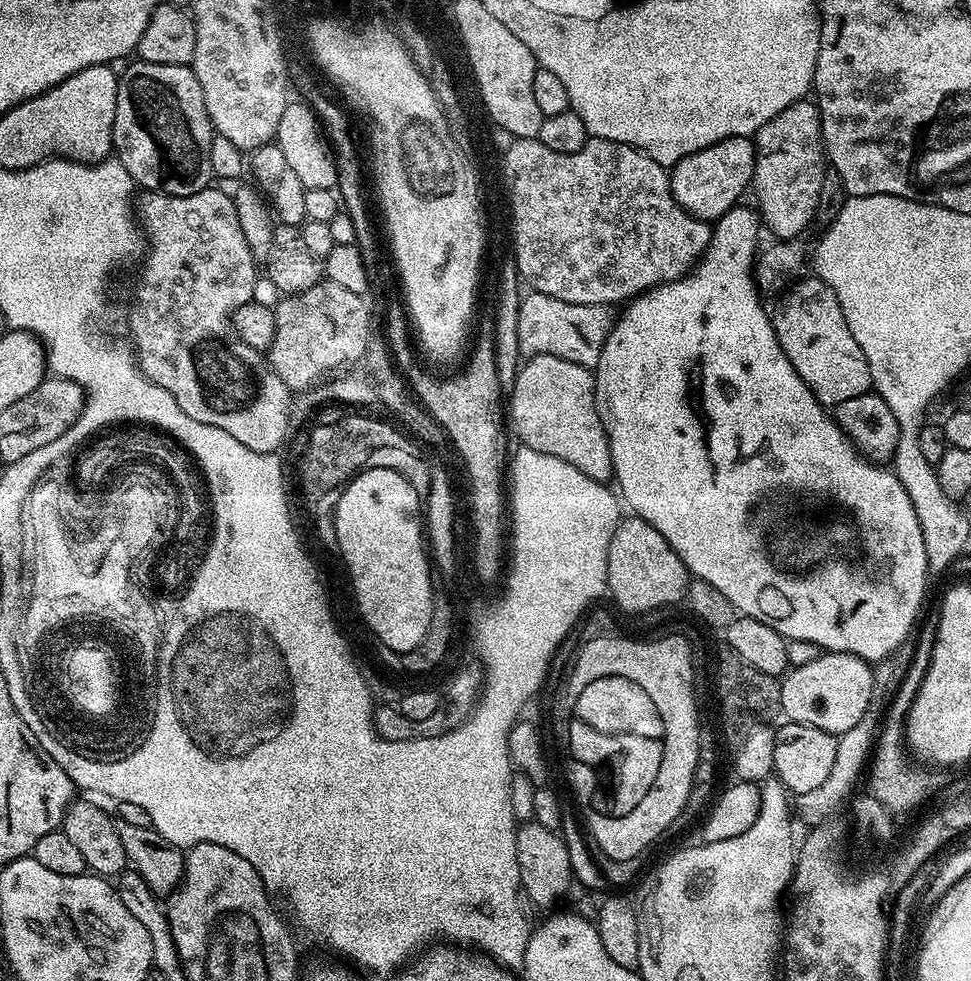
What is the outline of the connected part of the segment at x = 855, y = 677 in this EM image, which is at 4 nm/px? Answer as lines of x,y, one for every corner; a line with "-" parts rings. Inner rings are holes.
824,652
814,662
792,668
779,681
780,711
793,724
818,726
818,730
833,734
844,733
857,725
872,703
872,671
869,661
845,652

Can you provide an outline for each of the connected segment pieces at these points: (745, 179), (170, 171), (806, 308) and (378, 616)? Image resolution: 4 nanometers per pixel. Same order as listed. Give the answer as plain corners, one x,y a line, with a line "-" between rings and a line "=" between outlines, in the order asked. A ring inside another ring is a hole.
735,136
720,140
717,144
706,146
706,150
698,150
686,158
682,158
671,169
672,193
682,206
691,216
697,216
699,220
715,222
720,219
722,214
726,214
731,208
737,207
741,203
740,195
749,191
752,183
752,175
756,169
756,146
749,137
=
145,60
135,63
130,65
125,72
121,71
118,76
120,85
118,86
118,102
114,110
114,130
112,131
112,146
115,159
119,160
121,168
125,168
130,174
133,185
140,187
141,184
141,189
149,192
161,192
167,196
198,194
198,190
209,187
214,180
212,171
210,170
210,142
214,135
214,129
206,110
206,98
202,94
202,86
198,86
198,78
192,73
189,65
158,66
154,62
146,62
=
819,278
808,279
797,280
779,297
780,305
771,313
772,325
786,358
790,358
816,401
835,406
849,398
858,398
872,388
870,366
866,354
854,342
854,334
850,334
850,326
846,326
846,314
842,314
834,290
=
392,472
360,476
348,488
348,496
340,500
340,544
344,544
342,564
348,567
352,592
360,607
359,619
376,628
392,648
411,650
428,625
428,572
424,556
420,556
412,488

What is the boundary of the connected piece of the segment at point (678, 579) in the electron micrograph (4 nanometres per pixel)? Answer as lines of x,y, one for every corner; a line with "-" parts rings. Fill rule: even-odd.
632,514
621,519
610,538
606,554
607,595
624,612
652,612
655,608
668,608
688,595
690,573
678,554
641,516

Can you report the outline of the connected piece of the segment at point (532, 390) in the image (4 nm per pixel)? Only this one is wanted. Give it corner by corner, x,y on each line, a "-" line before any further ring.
534,356
525,359
523,363
512,384
512,401
509,399
506,404
507,419
510,421
511,431
513,428
520,439
519,443
530,450
562,458
562,462
570,462
574,470
582,470
582,474
590,478
601,482
611,481
613,474
610,442
596,409
596,378
593,369
553,356

